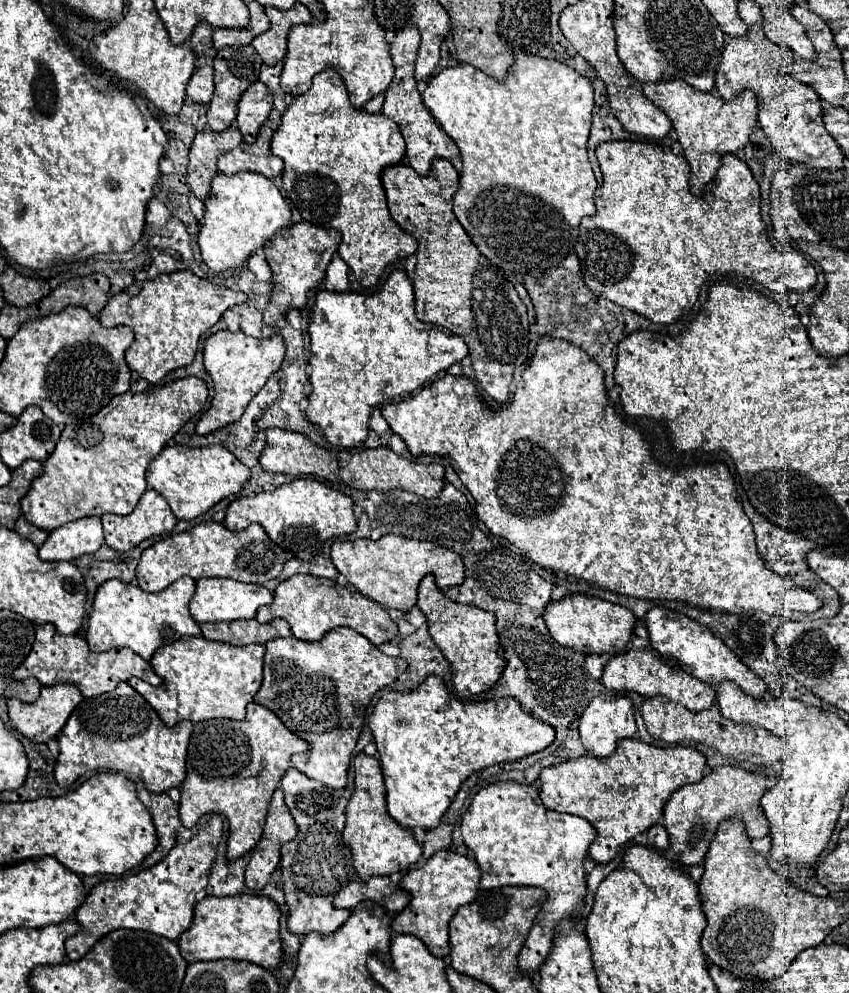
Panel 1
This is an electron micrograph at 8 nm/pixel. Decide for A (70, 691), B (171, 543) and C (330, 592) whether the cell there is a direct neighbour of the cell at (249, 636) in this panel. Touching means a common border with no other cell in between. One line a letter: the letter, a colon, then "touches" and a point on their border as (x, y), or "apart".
A: apart
B: apart
C: touches (276, 618)

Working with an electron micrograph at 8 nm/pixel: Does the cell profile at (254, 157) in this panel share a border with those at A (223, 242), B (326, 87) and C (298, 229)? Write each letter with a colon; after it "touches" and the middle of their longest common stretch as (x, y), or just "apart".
A: touches (246, 171)
B: touches (273, 153)
C: apart

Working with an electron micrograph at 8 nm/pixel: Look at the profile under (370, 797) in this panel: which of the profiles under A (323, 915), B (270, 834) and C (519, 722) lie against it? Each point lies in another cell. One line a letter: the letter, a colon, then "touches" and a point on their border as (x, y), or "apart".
A: touches (350, 854)
B: apart
C: touches (386, 800)

